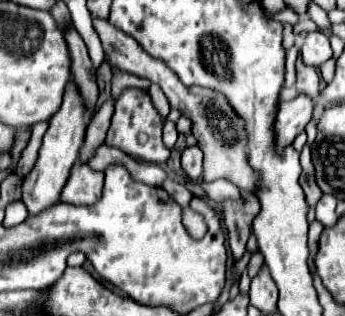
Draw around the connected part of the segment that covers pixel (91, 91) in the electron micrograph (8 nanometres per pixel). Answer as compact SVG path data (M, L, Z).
M73 25L65 27L63 33L65 33L65 41L67 41L67 47L69 47L69 55L71 55L71 73L73 73L73 79L79 85L81 95L85 97L87 109L93 111L99 91L97 91L97 83L95 83L97 75L91 69L91 59L89 59L87 47L85 47L81 35L73 29Z

